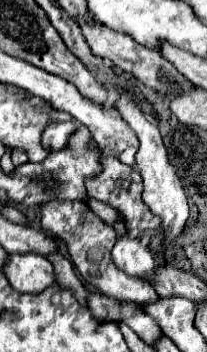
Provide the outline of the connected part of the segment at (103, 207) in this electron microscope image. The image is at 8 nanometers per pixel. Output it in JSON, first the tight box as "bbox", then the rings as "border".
{"bbox":[87,198,127,236],"border":[[[89,198],[87,204],[89,204],[89,208],[91,208],[105,224],[109,224],[109,226],[115,228],[117,236],[127,234],[127,230],[123,230],[123,222],[119,222],[119,214],[115,214],[115,210],[111,210],[111,206],[107,206],[107,204],[103,204],[103,202],[95,200],[95,198]]]}

